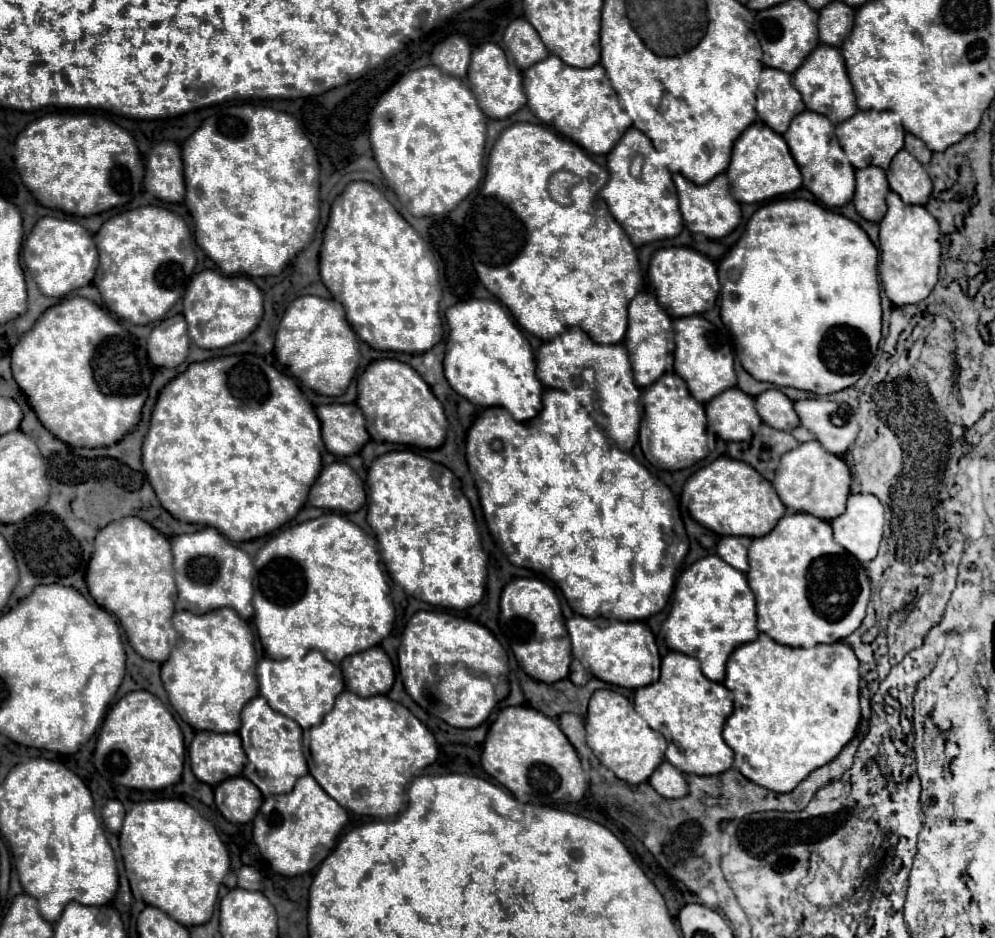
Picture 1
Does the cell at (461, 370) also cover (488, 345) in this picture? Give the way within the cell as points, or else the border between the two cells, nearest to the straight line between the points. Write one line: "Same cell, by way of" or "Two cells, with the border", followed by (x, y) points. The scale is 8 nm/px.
Same cell, by way of (466, 360), (484, 339)

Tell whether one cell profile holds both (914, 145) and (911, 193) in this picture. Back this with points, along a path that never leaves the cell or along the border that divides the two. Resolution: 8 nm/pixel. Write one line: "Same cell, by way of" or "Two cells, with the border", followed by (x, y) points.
Two cells, with the border (904, 148), (906, 149), (906, 151), (910, 152), (910, 155), (913, 155), (916, 159), (918, 159), (920, 163), (922, 163), (923, 166), (926, 167)

